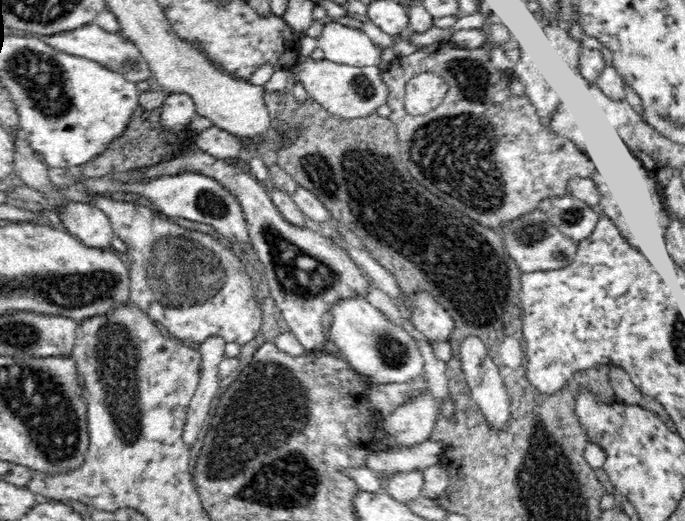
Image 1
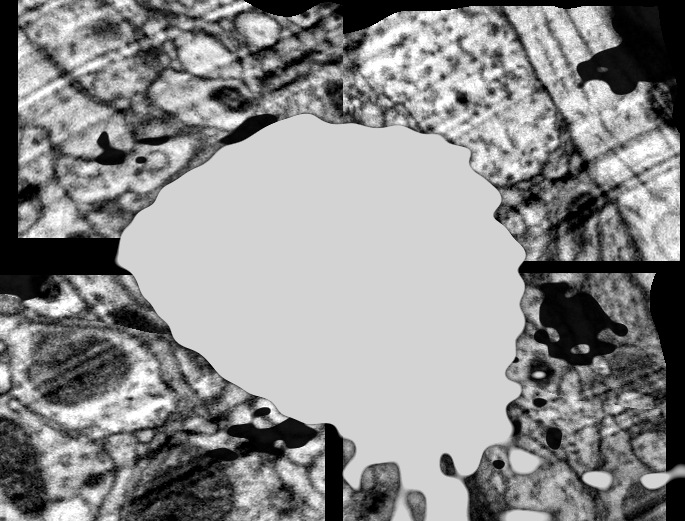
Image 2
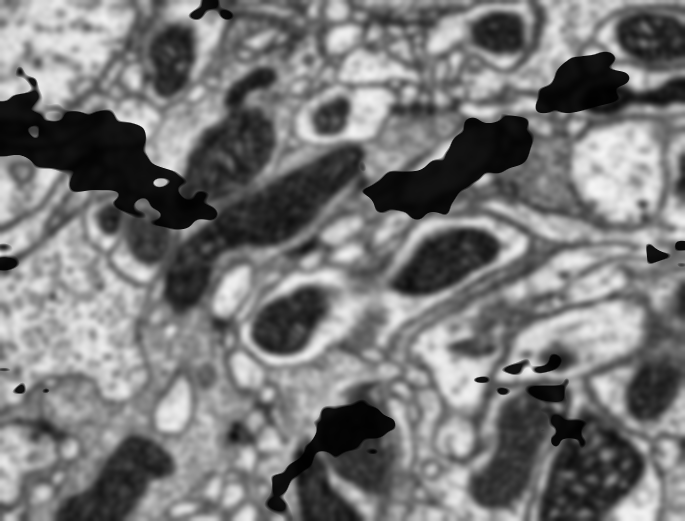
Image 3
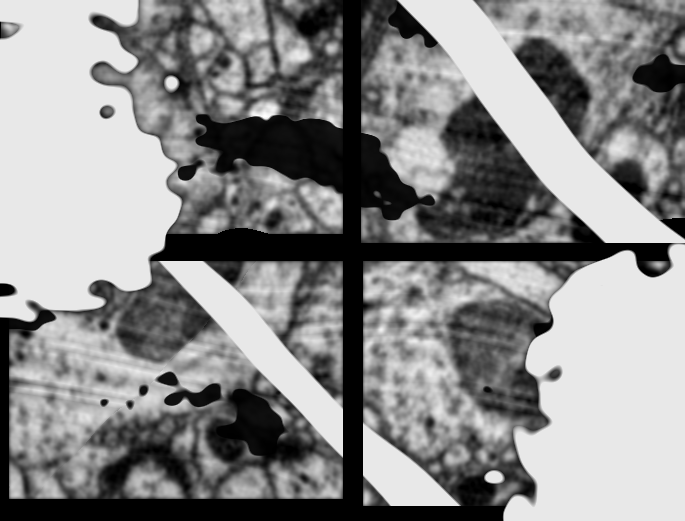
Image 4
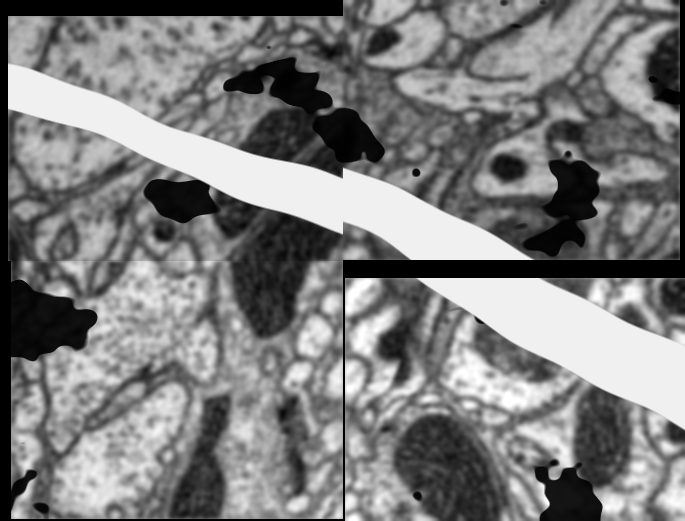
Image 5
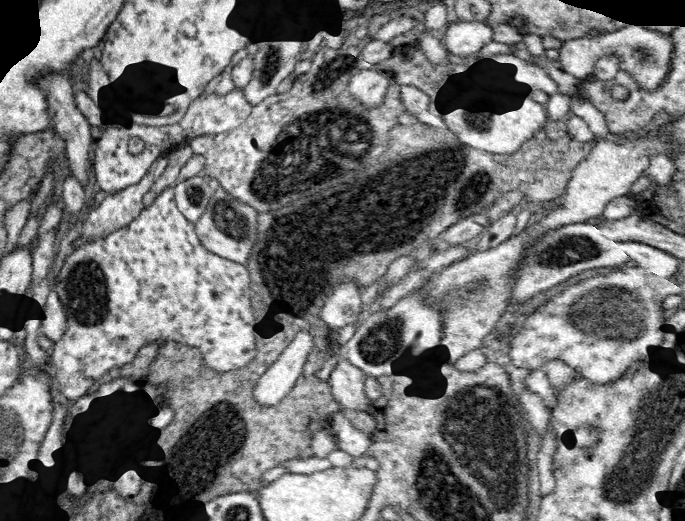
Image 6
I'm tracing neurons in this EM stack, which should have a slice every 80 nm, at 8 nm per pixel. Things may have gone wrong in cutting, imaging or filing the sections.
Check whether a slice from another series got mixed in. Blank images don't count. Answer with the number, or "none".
4

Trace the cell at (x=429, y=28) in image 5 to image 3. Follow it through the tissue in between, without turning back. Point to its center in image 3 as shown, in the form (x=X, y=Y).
(x=334, y=114)

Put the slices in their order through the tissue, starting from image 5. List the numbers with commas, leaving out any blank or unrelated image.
5, 2, 1, 6, 3

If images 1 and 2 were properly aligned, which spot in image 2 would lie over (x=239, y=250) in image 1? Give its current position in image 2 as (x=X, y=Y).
(x=142, y=343)

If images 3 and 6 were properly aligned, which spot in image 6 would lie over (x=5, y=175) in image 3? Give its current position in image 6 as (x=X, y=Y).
(x=116, y=144)

